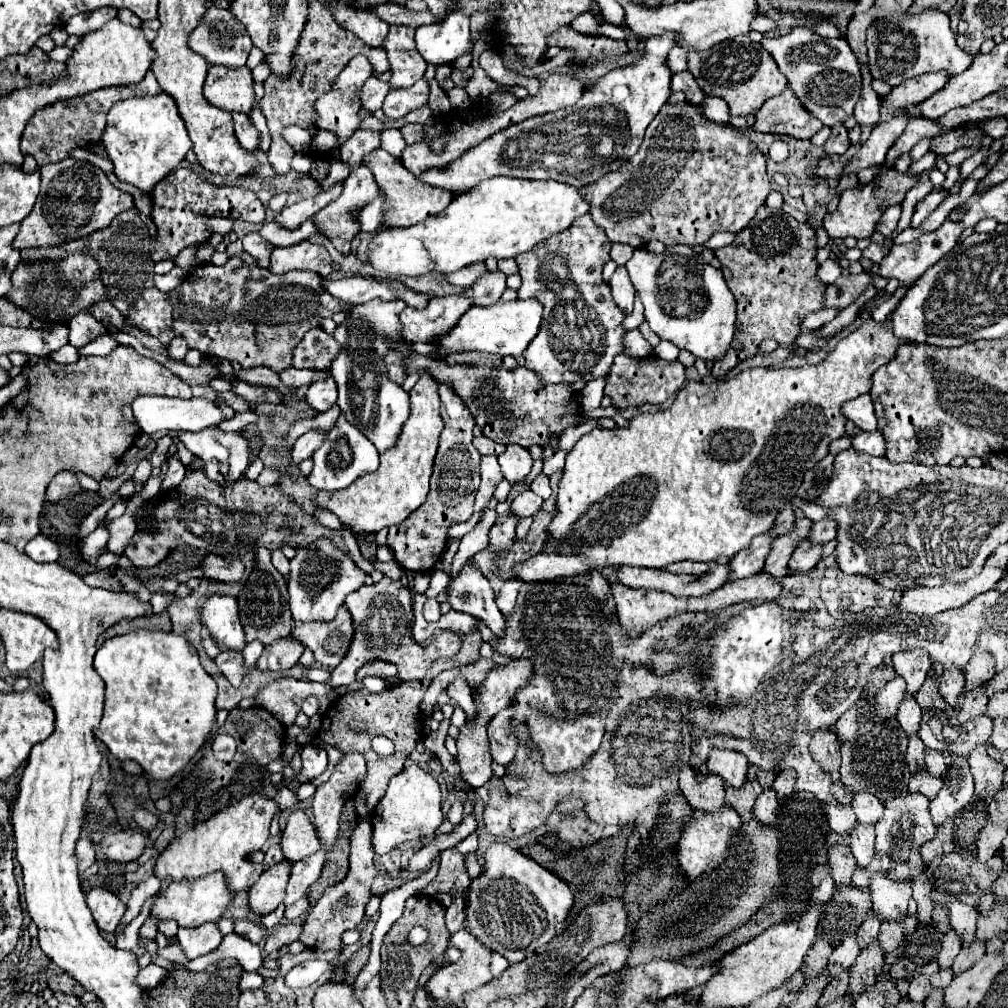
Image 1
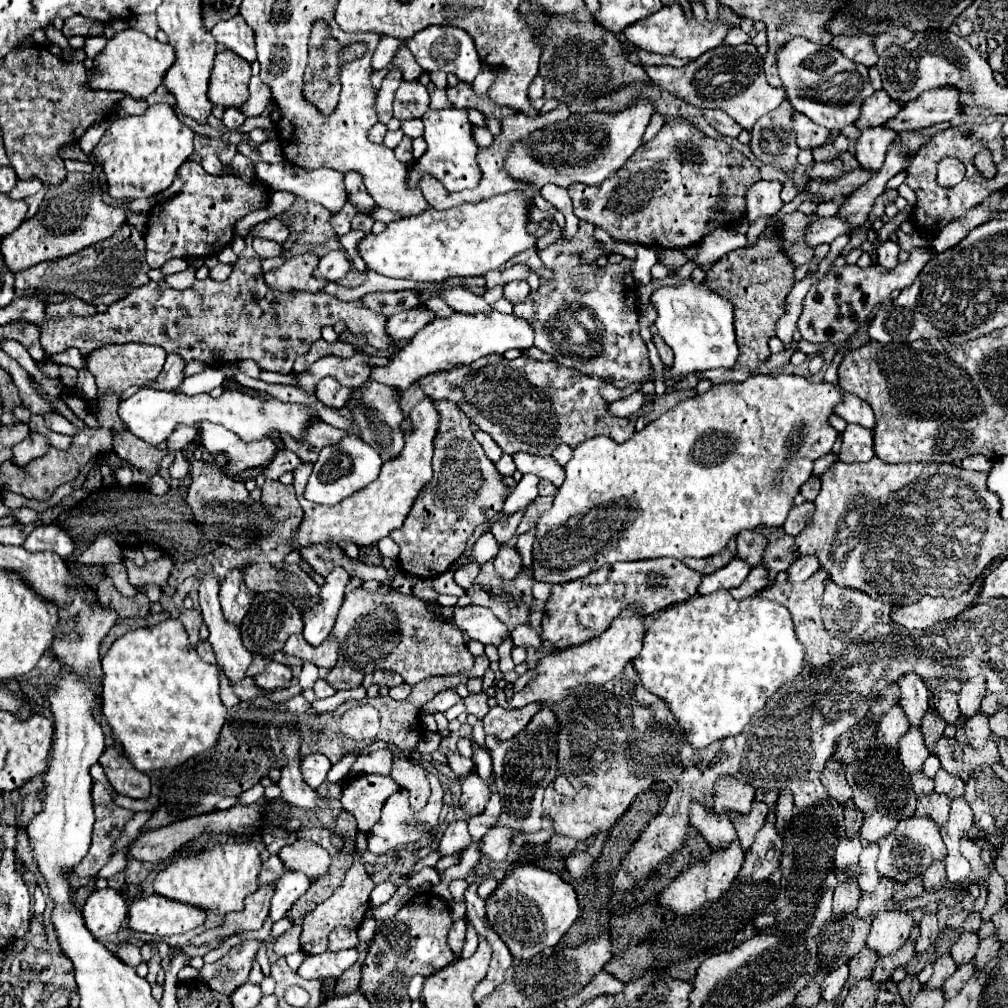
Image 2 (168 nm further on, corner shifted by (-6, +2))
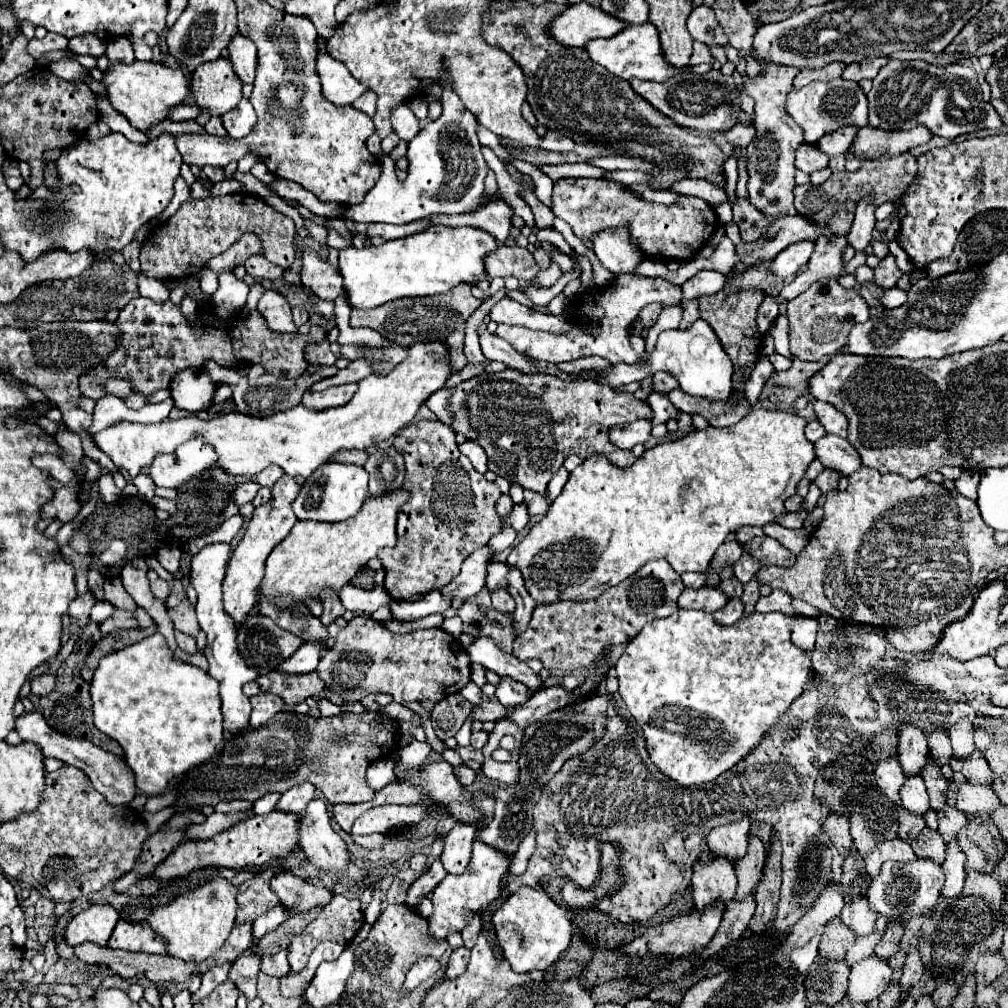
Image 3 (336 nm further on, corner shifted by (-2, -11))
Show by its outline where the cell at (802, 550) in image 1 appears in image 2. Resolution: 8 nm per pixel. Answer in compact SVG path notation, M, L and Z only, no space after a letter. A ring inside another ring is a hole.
M768 532L768 548L764 554L764 562L768 564L768 570L772 572L772 580L778 572L788 570L798 560L798 548L794 544L794 538L784 534L780 538L780 532Z

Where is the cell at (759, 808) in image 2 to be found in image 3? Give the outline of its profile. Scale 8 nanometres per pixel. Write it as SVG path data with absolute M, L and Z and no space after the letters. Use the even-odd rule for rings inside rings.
M754 837L748 843L748 853L744 857L744 861L740 861L740 865L734 865L736 869L736 877L738 877L738 891L736 891L736 901L746 899L748 895L754 893L756 885L762 879L762 869L764 869L764 847L762 843Z

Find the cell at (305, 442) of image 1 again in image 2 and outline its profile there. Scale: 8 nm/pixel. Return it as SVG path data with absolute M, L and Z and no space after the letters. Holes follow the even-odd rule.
M282 448L282 450L276 454L276 458L264 468L264 476L270 478L270 480L278 480L284 472L294 470L298 464L300 464L300 458L298 458L292 450Z

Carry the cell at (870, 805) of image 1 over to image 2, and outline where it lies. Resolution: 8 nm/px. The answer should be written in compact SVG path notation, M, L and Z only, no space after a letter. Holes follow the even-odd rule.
M872 810L864 816L864 824L860 828L860 836L868 842L878 842L880 838L884 838L888 832L892 832L896 828L896 820L886 816L882 810Z

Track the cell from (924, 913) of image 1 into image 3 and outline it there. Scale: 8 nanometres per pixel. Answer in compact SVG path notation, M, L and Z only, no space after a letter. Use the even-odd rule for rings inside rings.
M912 951L904 963L904 969L902 969L902 977L898 979L898 985L900 989L908 989L908 987L914 987L920 977L924 973L924 963L922 963L922 957L918 951Z

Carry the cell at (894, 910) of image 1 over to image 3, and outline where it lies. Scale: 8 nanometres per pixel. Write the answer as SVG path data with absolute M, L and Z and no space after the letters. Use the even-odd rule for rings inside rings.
M872 955L852 967L848 977L846 997L850 999L852 1005L858 1005L858 1003L866 1005L872 999L882 995L882 991L890 983L890 977L892 977L892 969L888 961L882 961Z

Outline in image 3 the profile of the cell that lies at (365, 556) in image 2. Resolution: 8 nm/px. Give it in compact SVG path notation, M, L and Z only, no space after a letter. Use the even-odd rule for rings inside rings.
M364 567L364 569L360 569L360 573L356 573L356 577L350 583L354 587L360 587L360 589L372 589L374 587L372 575L374 575L374 571L370 567Z

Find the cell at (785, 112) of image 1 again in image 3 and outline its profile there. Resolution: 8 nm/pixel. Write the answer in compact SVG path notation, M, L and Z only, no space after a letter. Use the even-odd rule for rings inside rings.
M802 143L800 149L796 149L794 165L804 173L812 173L812 171L826 169L828 167L828 157L824 157L824 153L820 153L818 149L812 149L812 145Z

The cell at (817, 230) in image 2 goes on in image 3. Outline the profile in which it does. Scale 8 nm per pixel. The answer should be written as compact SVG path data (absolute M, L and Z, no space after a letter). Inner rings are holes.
M802 241L800 245L792 245L792 249L784 249L784 253L780 253L772 259L768 271L788 279L788 277L796 275L798 269L808 263L812 249L814 249L814 243L810 243L810 241Z

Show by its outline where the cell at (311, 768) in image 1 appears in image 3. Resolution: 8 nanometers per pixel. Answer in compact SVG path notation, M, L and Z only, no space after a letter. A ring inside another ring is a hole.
M310 783L292 787L290 791L282 793L282 797L276 803L276 809L284 811L284 813L302 813L306 809L308 801L314 797L314 793L316 793L316 787Z

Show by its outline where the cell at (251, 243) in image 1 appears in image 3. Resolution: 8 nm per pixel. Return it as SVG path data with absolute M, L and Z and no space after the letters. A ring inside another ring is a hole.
M252 255L252 257L244 263L244 267L246 267L246 273L248 273L248 275L252 275L254 279L260 279L260 281L262 281L262 279L276 281L276 279L280 279L282 273L284 273L282 267L272 265L264 255Z

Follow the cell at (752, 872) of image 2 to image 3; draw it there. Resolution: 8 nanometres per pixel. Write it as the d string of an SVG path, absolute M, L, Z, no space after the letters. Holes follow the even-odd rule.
M754 895L746 897L746 901L730 901L724 915L722 915L722 923L716 933L716 939L718 937L724 937L728 941L740 939L748 927L750 917L754 915L754 909L756 909Z

